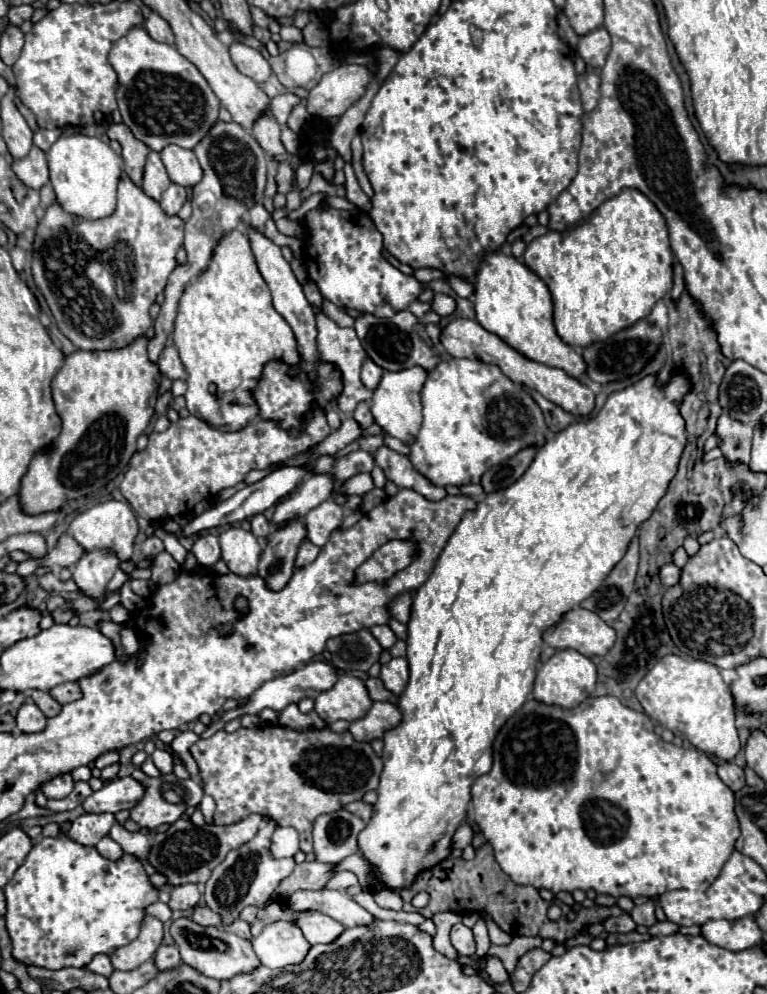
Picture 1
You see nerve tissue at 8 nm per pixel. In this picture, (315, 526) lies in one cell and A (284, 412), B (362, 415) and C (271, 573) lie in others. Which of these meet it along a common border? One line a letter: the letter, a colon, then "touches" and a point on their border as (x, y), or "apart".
A: apart
B: apart
C: touches (304, 528)

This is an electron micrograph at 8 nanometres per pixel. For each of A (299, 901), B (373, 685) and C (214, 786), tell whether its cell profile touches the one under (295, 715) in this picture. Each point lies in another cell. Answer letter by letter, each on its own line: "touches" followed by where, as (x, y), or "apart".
A: apart
B: apart
C: touches (302, 730)

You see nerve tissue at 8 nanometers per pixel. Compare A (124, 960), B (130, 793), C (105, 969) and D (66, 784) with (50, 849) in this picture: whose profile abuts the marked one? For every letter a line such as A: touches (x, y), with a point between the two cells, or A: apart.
A: touches (131, 940)
B: apart
C: touches (94, 956)
D: apart

